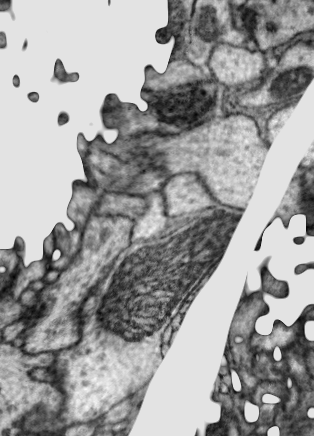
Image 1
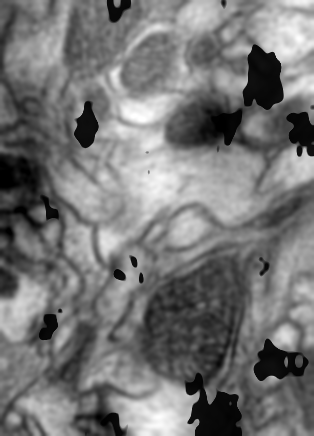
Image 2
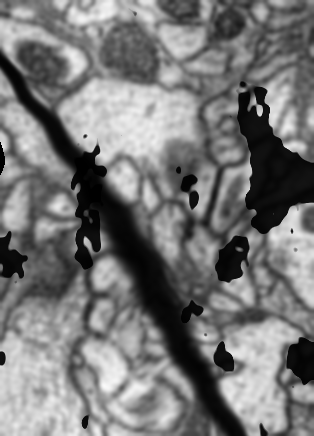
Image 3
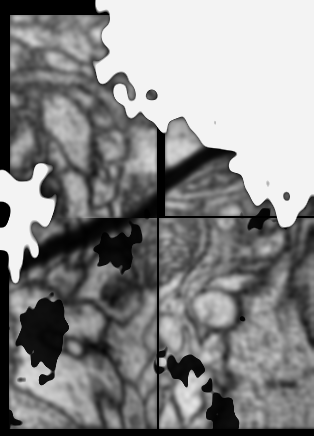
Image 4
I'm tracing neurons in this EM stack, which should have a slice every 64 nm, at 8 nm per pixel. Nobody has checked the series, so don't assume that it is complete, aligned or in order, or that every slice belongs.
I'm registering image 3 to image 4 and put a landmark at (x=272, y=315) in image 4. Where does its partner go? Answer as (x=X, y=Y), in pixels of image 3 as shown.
(x=58, y=277)

